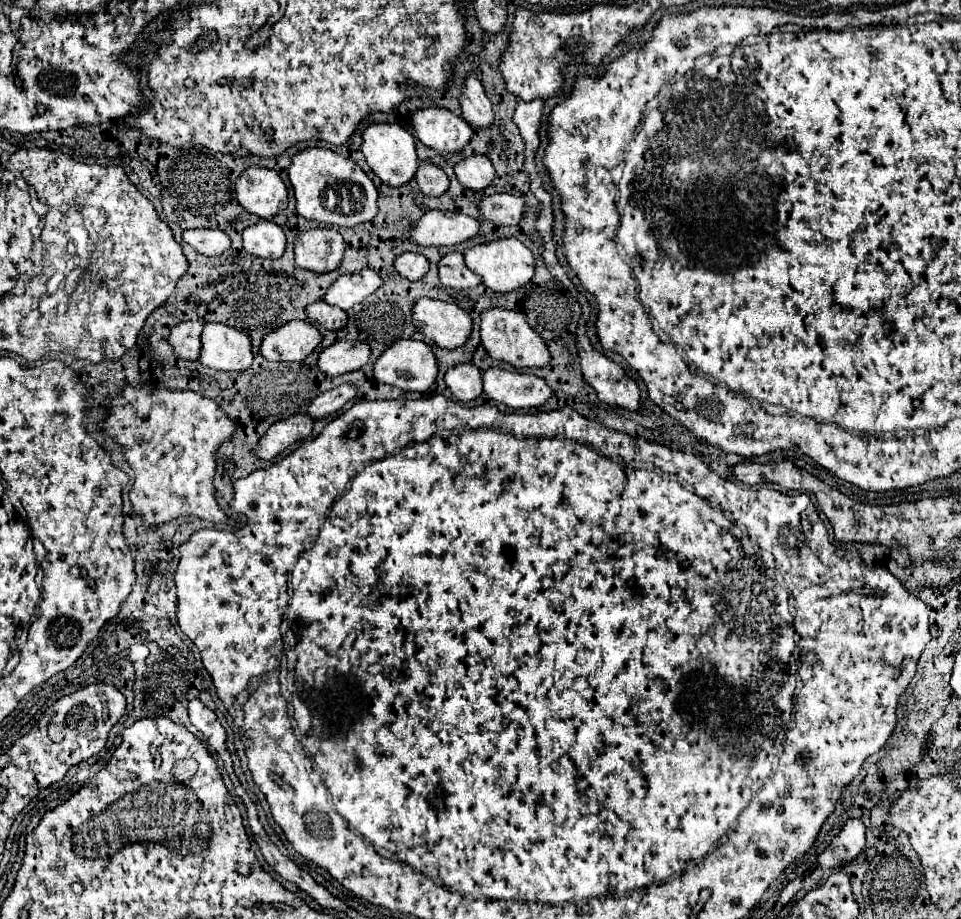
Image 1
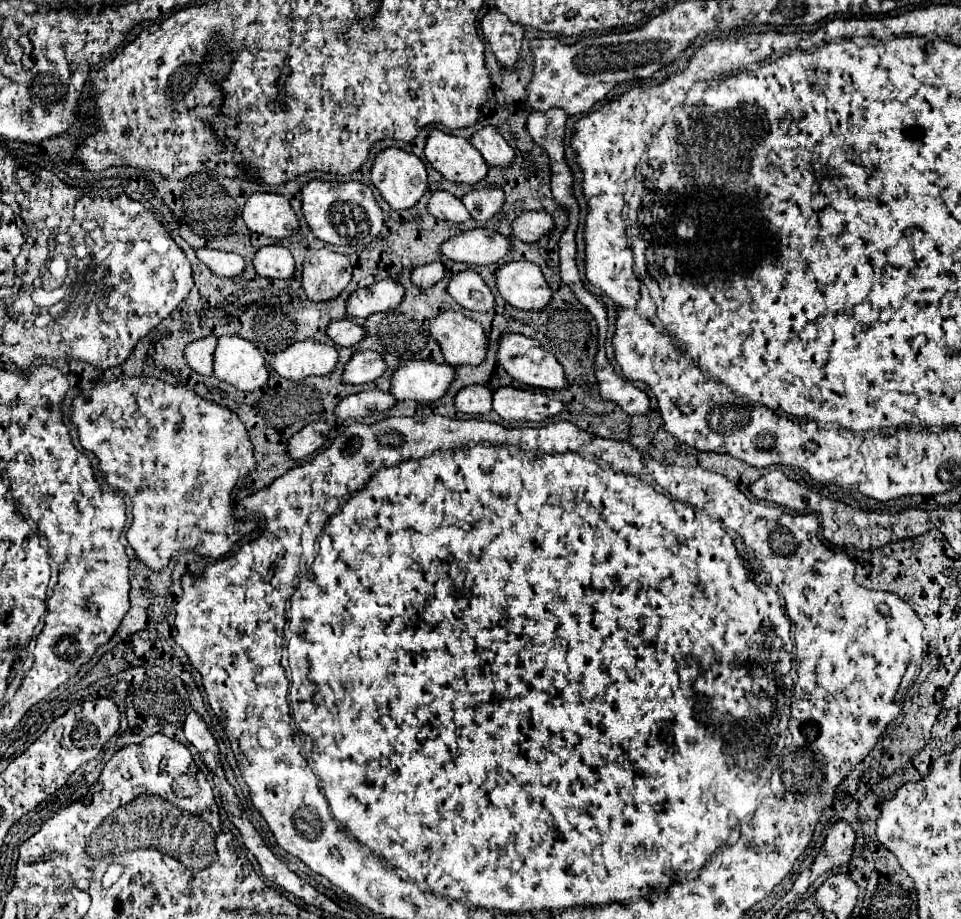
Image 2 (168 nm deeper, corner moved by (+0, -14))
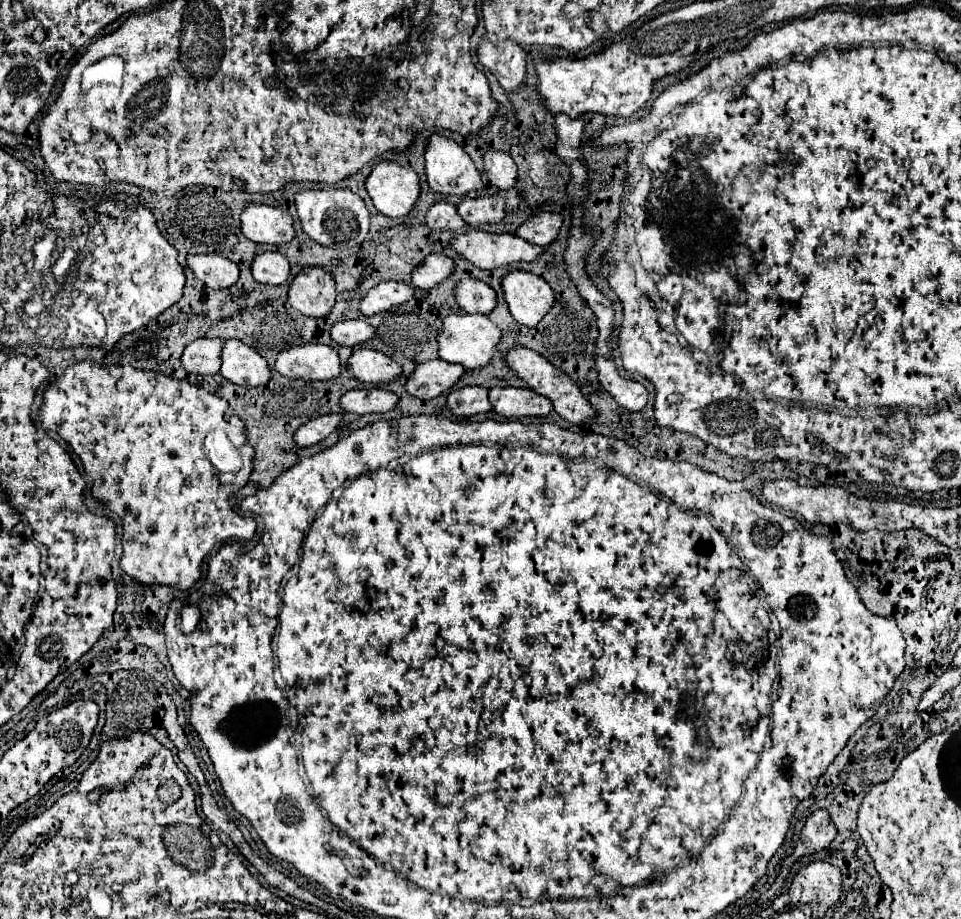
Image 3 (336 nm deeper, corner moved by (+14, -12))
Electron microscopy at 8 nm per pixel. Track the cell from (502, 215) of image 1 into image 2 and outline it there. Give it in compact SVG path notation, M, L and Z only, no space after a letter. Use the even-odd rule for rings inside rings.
M523 212L513 222L513 236L523 242L537 242L541 236L555 228L551 214L547 212Z

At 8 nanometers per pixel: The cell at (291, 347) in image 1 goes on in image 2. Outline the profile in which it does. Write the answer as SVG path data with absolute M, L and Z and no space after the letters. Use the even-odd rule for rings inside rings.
M313 340L295 342L283 352L275 354L271 360L271 368L279 372L279 376L301 380L307 376L325 376L337 366L337 350L329 344L319 344Z

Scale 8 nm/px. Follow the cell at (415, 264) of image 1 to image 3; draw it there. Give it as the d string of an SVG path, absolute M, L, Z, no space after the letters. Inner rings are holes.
M431 254L427 256L413 272L411 282L415 288L433 288L437 282L445 280L453 270L453 260L443 254Z

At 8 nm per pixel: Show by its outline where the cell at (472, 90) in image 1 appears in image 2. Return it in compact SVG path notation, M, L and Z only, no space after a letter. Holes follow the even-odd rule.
M495 126L481 128L479 132L475 132L471 138L471 144L481 152L483 160L489 166L507 168L515 160L515 152L509 148L509 144L503 140L503 136L495 130Z

